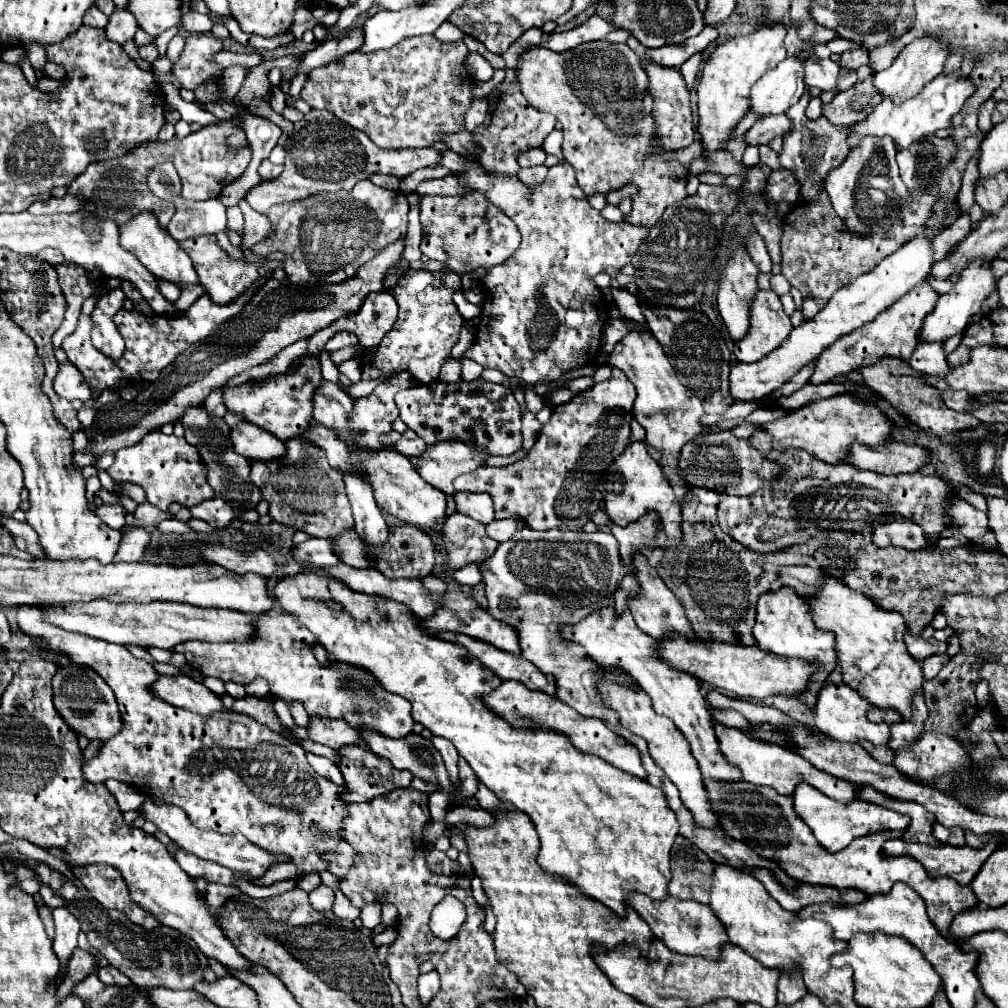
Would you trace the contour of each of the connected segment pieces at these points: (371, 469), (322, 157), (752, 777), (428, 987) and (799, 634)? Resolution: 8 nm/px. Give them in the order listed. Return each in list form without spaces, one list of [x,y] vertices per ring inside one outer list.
[[[383,448],[381,452],[365,450],[363,456],[365,456],[365,462],[361,464],[361,470],[369,474],[375,488],[377,506],[385,516],[395,516],[419,528],[433,528],[439,534],[443,532],[445,520],[447,520],[447,496],[441,490],[427,484],[419,476],[419,472],[413,470],[409,460],[399,452]]]
[[[311,110],[301,122],[295,122],[295,130],[287,138],[285,148],[291,150],[287,152],[289,156],[285,158],[285,170],[281,176],[271,182],[259,182],[245,194],[247,204],[261,214],[267,214],[273,204],[303,200],[319,192],[335,192],[335,184],[341,184],[347,178],[365,180],[371,174],[391,174],[403,178],[419,168],[437,166],[441,162],[441,152],[435,148],[381,150],[365,132],[351,128],[327,110]]]
[[[713,720],[713,728],[715,728],[715,736],[719,742],[719,750],[725,756],[725,760],[729,764],[733,764],[735,768],[741,770],[743,780],[753,782],[753,784],[763,784],[763,786],[771,786],[773,790],[781,792],[781,794],[793,794],[793,788],[799,782],[807,782],[813,784],[817,790],[825,792],[827,796],[833,796],[835,800],[853,800],[855,798],[855,784],[847,782],[847,780],[839,780],[827,772],[817,770],[809,760],[805,760],[803,756],[779,746],[779,744],[769,744],[769,742],[761,742],[761,740],[753,740],[749,738],[745,732],[737,730],[737,728],[729,728],[723,726],[719,722]]]
[[[434,970],[421,974],[418,978],[418,993],[421,996],[421,1002],[427,1004],[433,996],[436,996],[437,992],[439,992],[438,973]]]
[[[783,586],[775,592],[769,590],[769,592],[763,592],[759,596],[753,636],[757,640],[757,646],[763,648],[763,650],[777,652],[777,654],[783,654],[783,656],[803,658],[803,660],[819,658],[825,664],[825,672],[833,672],[833,668],[837,666],[833,632],[827,632],[827,630],[821,630],[821,628],[815,626],[807,600],[801,598],[789,586]]]

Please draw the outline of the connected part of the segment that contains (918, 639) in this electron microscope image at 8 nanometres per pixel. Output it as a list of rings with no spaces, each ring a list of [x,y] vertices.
[[[909,630],[906,631],[904,640],[908,652],[919,661],[937,653],[945,653],[947,650],[947,643],[936,641],[934,638],[924,640],[921,636],[913,636]]]

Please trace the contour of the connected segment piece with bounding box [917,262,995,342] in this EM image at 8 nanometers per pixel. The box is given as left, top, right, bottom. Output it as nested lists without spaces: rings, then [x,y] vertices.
[[[977,262],[977,264],[967,266],[965,272],[959,276],[959,282],[955,284],[955,288],[949,294],[939,296],[933,312],[929,312],[929,316],[925,316],[921,330],[917,334],[919,342],[945,342],[947,338],[963,332],[969,326],[971,316],[981,312],[981,302],[991,294],[993,286],[995,286],[995,280],[993,280],[993,274],[989,270],[989,264]]]

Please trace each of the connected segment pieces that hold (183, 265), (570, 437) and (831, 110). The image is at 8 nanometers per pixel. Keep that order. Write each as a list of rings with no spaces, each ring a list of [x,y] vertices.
[[[141,212],[129,224],[123,224],[121,228],[121,246],[129,252],[133,252],[139,262],[157,278],[157,280],[169,280],[181,290],[187,286],[199,284],[197,272],[189,260],[189,256],[179,248],[179,244],[171,238],[171,234],[165,228],[159,228],[157,218],[151,212]]]
[[[613,370],[611,378],[605,382],[595,384],[589,390],[583,390],[575,394],[569,402],[553,408],[551,420],[541,428],[533,448],[527,452],[525,458],[509,464],[509,466],[481,466],[479,470],[471,474],[463,474],[453,480],[455,490],[465,490],[465,492],[487,492],[493,502],[495,502],[495,518],[525,518],[525,526],[531,530],[551,530],[557,528],[561,532],[581,532],[585,522],[589,522],[603,502],[603,490],[601,490],[601,476],[597,472],[587,472],[579,470],[575,466],[603,466],[601,462],[613,462],[621,452],[627,448],[629,438],[631,438],[631,428],[629,420],[633,418],[633,402],[635,402],[635,388],[621,370]]]
[[[871,80],[857,82],[851,90],[839,92],[829,104],[821,106],[821,116],[833,126],[853,126],[857,120],[865,120],[869,112],[881,102]]]

